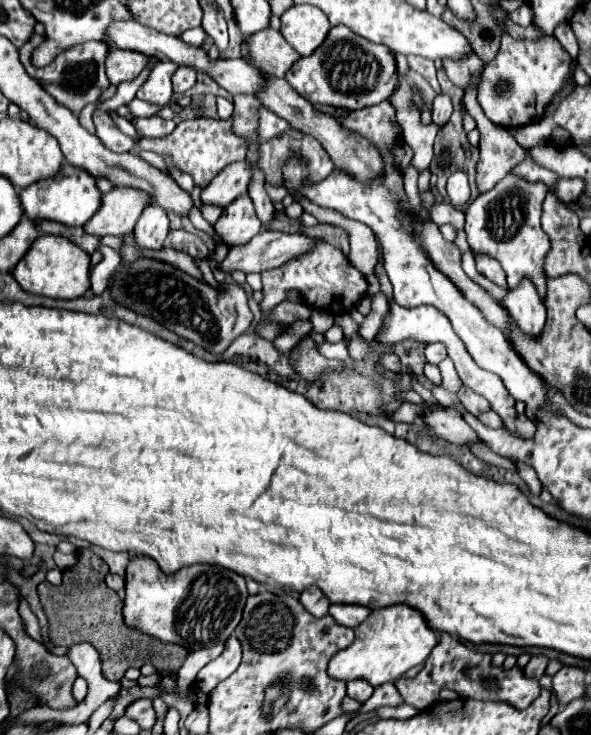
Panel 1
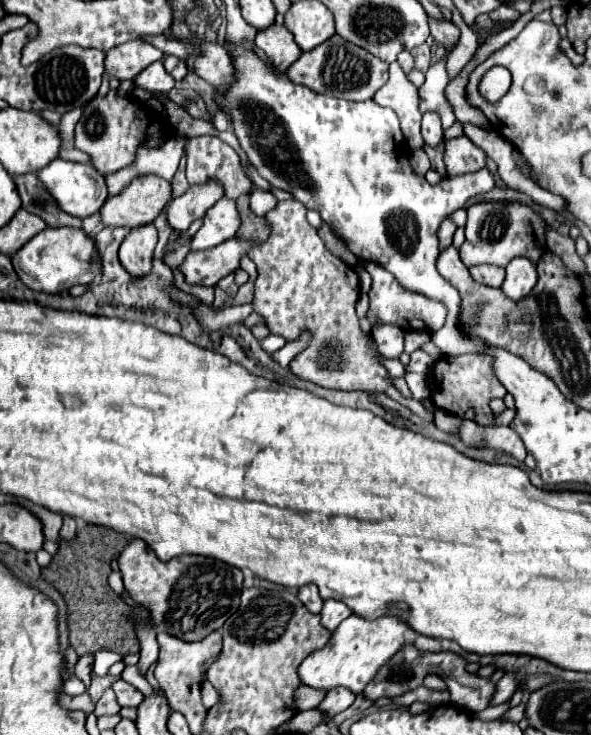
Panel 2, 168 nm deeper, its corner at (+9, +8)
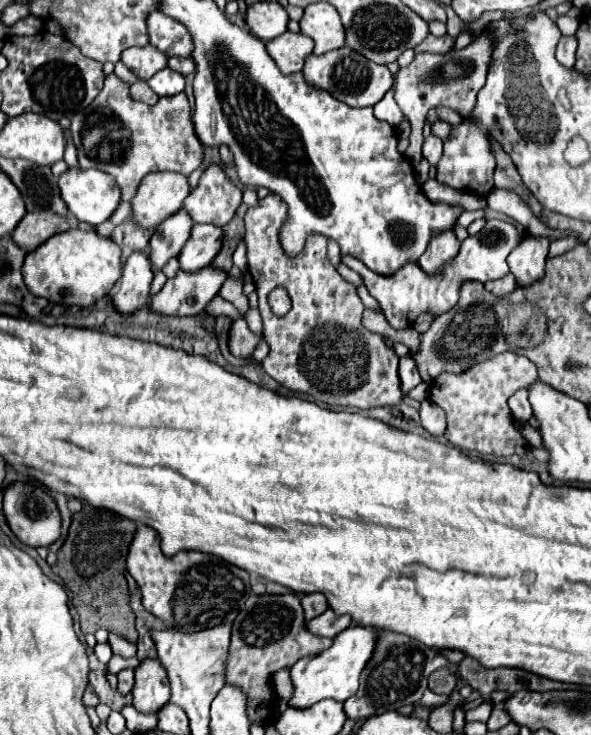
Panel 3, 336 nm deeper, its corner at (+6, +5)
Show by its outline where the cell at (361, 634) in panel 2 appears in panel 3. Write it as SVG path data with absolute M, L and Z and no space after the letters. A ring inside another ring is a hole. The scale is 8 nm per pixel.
M348 627L340 635L334 637L334 643L330 649L322 651L320 655L308 655L296 661L290 669L292 677L292 697L288 701L290 707L294 709L306 709L322 699L334 699L334 701L344 701L356 693L360 671L364 669L366 659L372 655L372 643L376 643L376 631L366 629L366 627Z

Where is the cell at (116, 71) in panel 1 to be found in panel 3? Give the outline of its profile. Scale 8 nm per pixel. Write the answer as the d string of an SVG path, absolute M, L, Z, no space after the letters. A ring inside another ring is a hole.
M152 45L146 47L130 47L122 53L124 65L140 79L150 79L156 71L166 67L168 57Z

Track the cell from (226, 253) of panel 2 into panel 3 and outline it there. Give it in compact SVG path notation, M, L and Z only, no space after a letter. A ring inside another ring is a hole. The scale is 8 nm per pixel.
M204 267L196 275L184 275L178 271L174 279L168 279L166 285L150 299L150 311L158 315L188 317L204 311L212 297L220 291L228 275L214 267Z

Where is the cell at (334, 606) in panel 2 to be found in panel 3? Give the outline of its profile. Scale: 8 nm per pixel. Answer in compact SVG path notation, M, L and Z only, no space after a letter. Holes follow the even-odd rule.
M332 609L324 611L322 615L306 621L304 627L308 627L310 633L314 635L320 635L320 637L334 637L338 635L340 631L344 631L346 627L350 627L352 619L350 615L336 615Z

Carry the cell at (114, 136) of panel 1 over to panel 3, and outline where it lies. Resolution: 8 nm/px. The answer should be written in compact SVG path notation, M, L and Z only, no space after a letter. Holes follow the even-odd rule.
M114 73L106 77L104 89L100 95L90 103L86 111L80 111L72 117L70 125L72 141L78 149L78 165L80 169L104 169L104 173L112 175L122 189L122 199L132 201L138 191L140 181L154 171L180 171L190 175L194 169L202 165L204 147L198 143L192 121L190 121L190 105L186 93L178 93L172 97L160 97L156 105L146 105L130 97L130 85L116 77Z

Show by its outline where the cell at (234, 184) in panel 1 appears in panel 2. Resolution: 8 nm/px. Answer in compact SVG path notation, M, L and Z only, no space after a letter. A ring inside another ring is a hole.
M207 180L205 184L193 184L183 196L173 198L167 208L167 220L175 230L187 230L189 224L197 218L203 218L205 212L223 198L223 184L219 180Z

